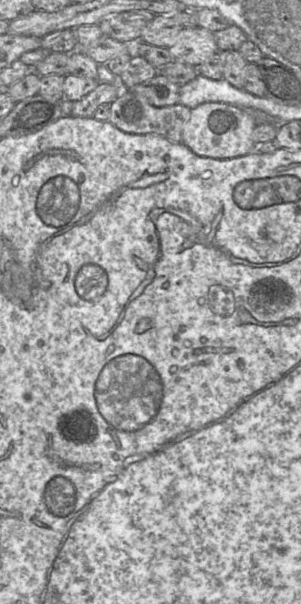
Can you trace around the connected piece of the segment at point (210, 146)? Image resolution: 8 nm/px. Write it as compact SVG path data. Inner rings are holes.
M207 102L193 109L183 130L182 142L199 156L231 159L255 153L253 131L256 122L244 108L227 103Z

